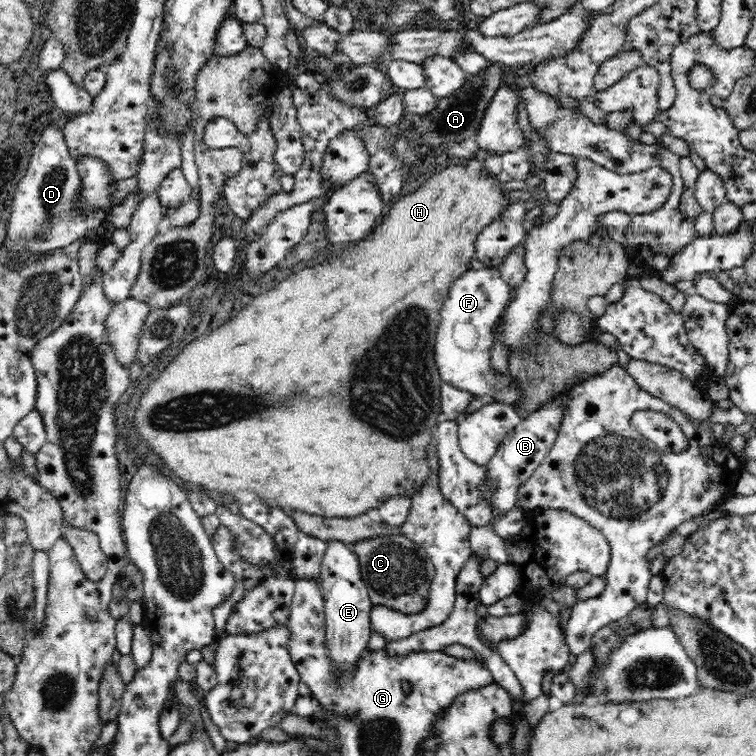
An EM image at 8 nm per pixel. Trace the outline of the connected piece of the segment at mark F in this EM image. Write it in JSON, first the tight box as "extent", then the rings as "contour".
{"extent":[434,267,522,408],"contour":[[[487,267],[482,270],[469,269],[452,284],[445,302],[440,310],[440,323],[436,331],[436,344],[434,344],[434,358],[436,366],[440,370],[442,380],[455,389],[466,391],[471,396],[488,396],[494,398],[494,402],[512,405],[518,408],[522,400],[522,386],[515,382],[508,373],[496,371],[490,364],[490,350],[494,346],[494,328],[497,321],[505,312],[509,304],[509,294],[512,287],[502,280],[500,272],[496,267]]]}

